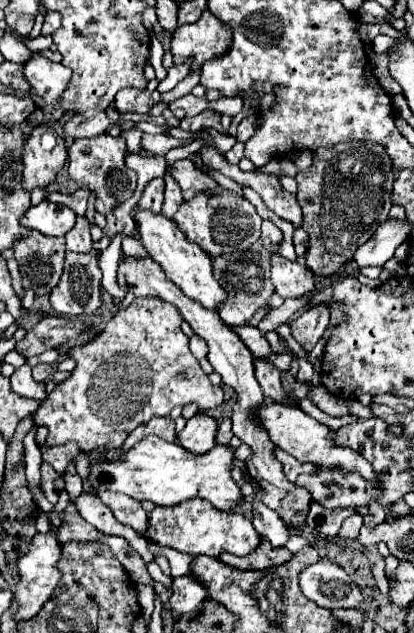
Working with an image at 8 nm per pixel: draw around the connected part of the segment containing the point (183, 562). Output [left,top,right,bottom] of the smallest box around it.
[145,537,194,577]

